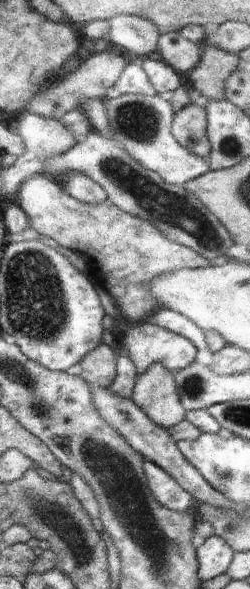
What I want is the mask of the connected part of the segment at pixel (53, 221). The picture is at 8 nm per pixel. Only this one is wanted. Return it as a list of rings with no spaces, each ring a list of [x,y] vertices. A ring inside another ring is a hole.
[[[49,175],[31,176],[17,192],[16,203],[28,217],[29,227],[81,255],[91,274],[108,290],[113,289],[115,295],[111,296],[122,314],[116,325],[117,330],[133,322],[145,321],[151,312],[159,308],[158,301],[148,291],[148,283],[153,276],[169,273],[177,269],[177,265],[211,265],[200,253],[167,240],[154,225],[128,214],[108,199],[102,204],[79,201]]]

